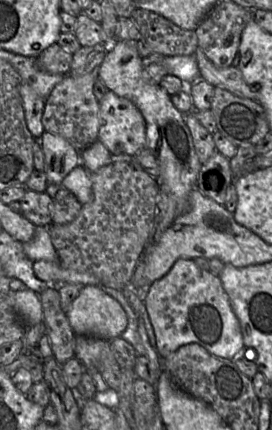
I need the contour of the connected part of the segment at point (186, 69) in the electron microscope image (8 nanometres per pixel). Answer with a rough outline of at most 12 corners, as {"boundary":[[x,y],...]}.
{"boundary":[[152,53],[144,67],[161,64],[167,74],[182,81],[190,92],[193,81],[202,79],[194,55],[163,56]]}

